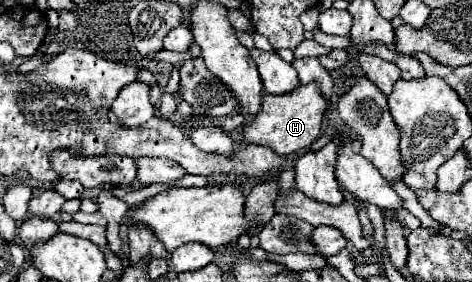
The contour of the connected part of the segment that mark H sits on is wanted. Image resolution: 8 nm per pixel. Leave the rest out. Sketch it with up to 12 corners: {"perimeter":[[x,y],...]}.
{"perimeter":[[317,82],[265,94],[243,144],[289,156],[321,132],[327,102]]}

